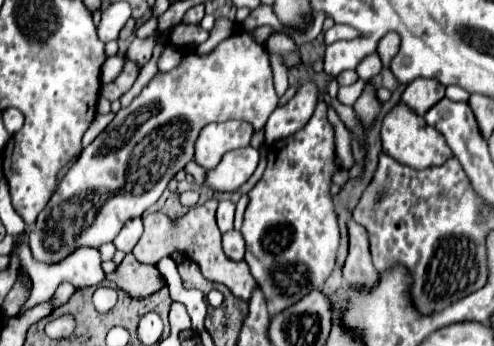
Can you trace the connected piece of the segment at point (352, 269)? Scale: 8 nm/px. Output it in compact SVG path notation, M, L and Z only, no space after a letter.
M354 220L348 222L348 258L342 268L346 284L362 284L372 286L378 280L378 270L372 264L370 248L368 248L368 234L364 226L356 224Z

